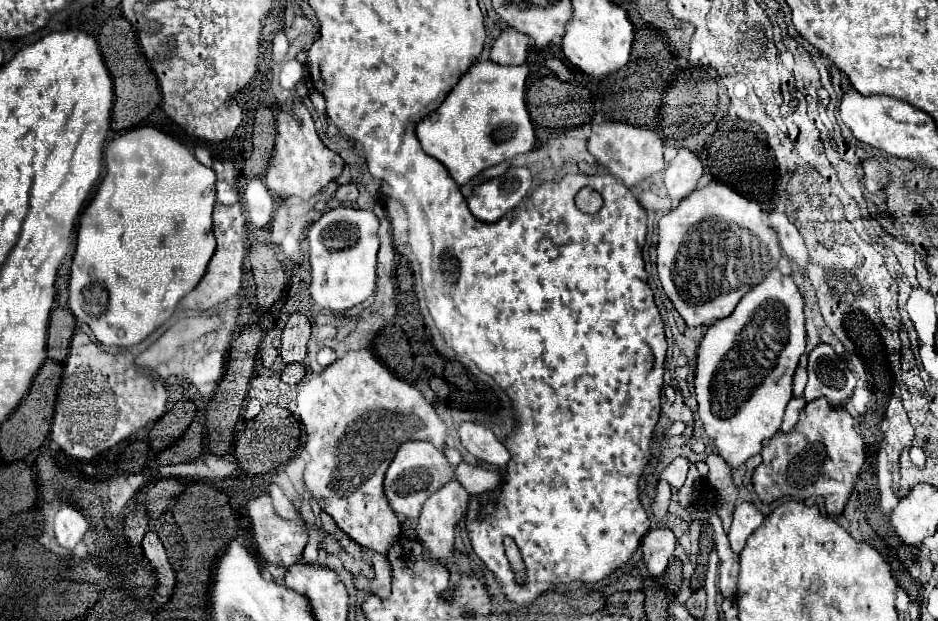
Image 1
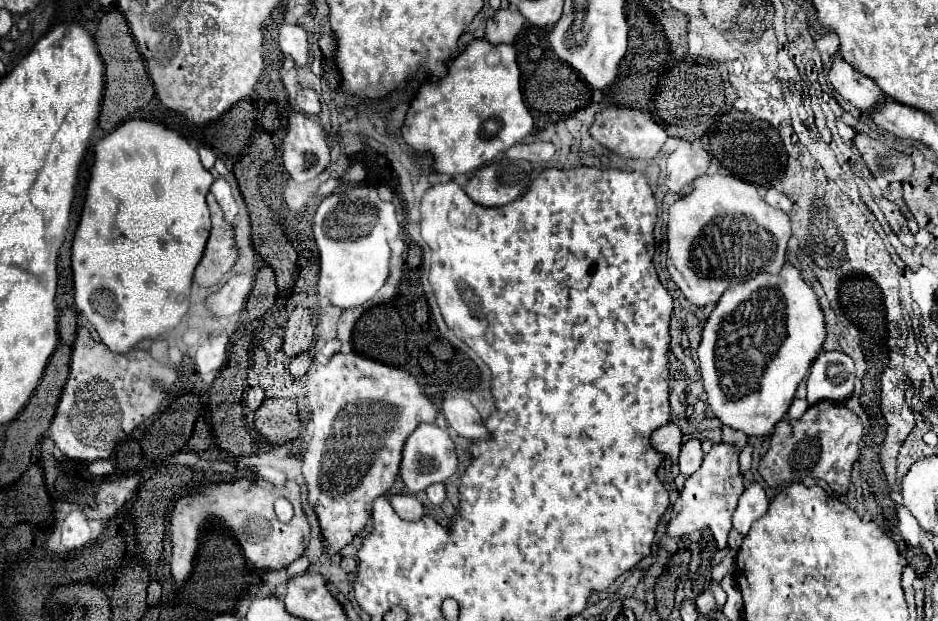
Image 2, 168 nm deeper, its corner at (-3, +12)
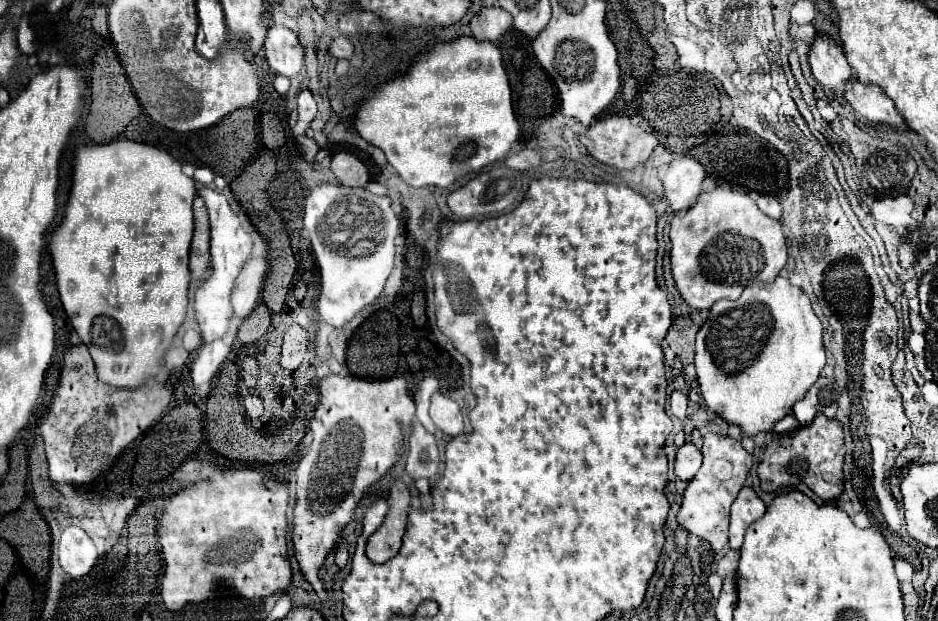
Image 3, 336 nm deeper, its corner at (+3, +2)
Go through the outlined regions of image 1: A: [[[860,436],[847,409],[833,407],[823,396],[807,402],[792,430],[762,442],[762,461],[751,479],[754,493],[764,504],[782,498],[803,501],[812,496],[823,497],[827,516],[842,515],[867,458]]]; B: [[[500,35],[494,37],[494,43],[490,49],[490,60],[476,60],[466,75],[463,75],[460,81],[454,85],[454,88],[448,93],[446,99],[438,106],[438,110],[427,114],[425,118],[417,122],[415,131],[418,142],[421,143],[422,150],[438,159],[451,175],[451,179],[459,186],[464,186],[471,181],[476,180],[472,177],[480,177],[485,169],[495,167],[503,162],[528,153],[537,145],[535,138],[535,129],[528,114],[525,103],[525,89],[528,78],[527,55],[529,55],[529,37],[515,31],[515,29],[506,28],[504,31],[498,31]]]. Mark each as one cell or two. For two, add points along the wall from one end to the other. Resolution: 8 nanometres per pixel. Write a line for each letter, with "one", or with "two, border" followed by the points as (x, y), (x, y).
A: one
B: two, border (490, 60), (504, 65), (524, 64)

